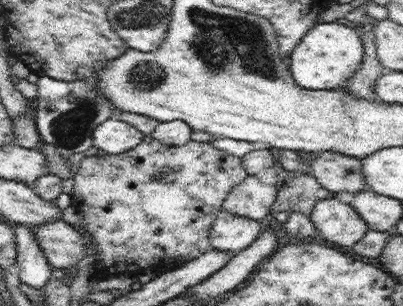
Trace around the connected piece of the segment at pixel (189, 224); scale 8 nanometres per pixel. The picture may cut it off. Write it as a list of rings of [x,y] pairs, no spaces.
[[[144,135],[144,139],[137,144],[135,148],[121,154],[108,154],[101,156],[87,155],[78,165],[78,171],[74,176],[74,189],[72,192],[73,204],[81,212],[80,225],[84,230],[93,236],[95,246],[97,246],[96,272],[105,270],[109,274],[126,274],[137,277],[148,268],[155,268],[155,271],[162,271],[165,264],[173,264],[175,260],[193,260],[213,247],[209,240],[212,224],[215,222],[217,215],[222,210],[223,201],[227,198],[231,189],[249,176],[245,168],[242,167],[242,159],[238,156],[231,156],[218,148],[215,148],[210,141],[197,142],[188,140],[183,146],[167,146],[159,142],[151,135]]]

